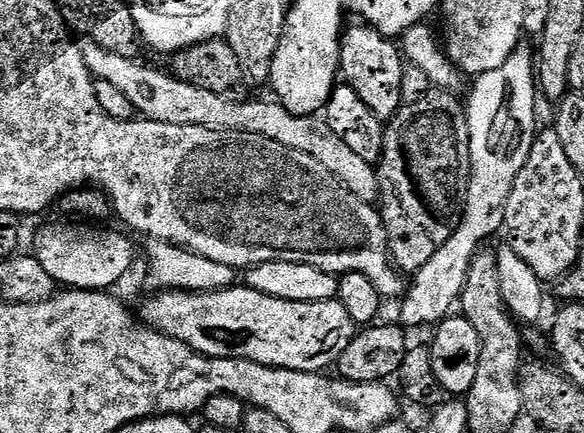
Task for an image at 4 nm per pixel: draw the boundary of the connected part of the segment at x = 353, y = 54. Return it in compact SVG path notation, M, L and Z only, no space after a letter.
M367 23L355 24L349 24L340 39L340 73L376 117L389 119L399 111L400 100L404 97L406 61L401 46Z

